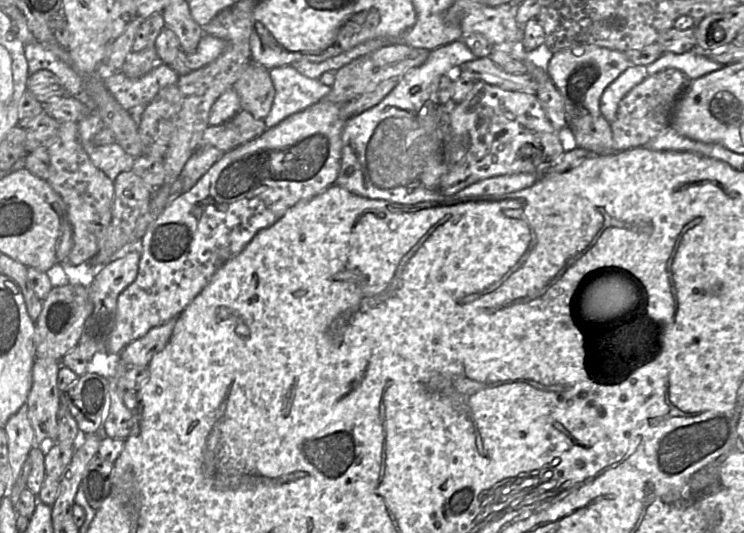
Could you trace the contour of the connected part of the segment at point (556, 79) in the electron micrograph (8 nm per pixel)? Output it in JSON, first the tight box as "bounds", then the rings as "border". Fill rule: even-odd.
{"bounds":[547,45,632,125],"border":[[[596,45],[575,46],[555,52],[549,61],[547,74],[562,95],[568,125],[585,117],[600,116],[600,98],[604,90],[632,65],[625,52]]]}

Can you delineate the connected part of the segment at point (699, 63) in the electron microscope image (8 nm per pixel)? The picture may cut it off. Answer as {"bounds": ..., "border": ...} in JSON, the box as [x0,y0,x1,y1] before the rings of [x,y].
{"bounds":[646,50,724,81],"border":[[[690,50],[682,54],[664,53],[655,62],[647,65],[646,70],[649,75],[652,75],[674,68],[681,71],[688,81],[692,81],[722,67],[724,65],[712,61],[697,50]]]}

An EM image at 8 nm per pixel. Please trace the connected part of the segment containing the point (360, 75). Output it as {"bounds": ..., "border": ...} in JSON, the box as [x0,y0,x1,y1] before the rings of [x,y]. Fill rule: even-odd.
{"bounds":[320,43,431,104],"border":[[[406,43],[382,47],[363,55],[336,71],[331,91],[320,101],[343,104],[374,89],[379,83],[393,77],[402,77],[410,69],[424,64],[431,51],[414,48]]]}

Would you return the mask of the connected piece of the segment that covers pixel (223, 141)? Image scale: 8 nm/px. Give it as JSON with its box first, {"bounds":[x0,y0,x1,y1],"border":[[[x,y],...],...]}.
{"bounds":[196,109,265,153],"border":[[[241,109],[228,121],[209,125],[204,130],[196,150],[215,147],[225,153],[257,138],[265,130],[263,119],[257,119],[247,110]]]}

